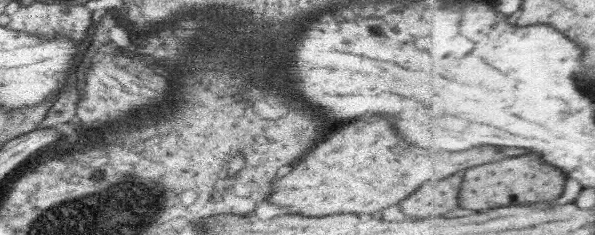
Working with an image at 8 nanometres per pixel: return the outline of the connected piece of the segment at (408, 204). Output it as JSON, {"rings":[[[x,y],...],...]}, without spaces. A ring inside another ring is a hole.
{"rings":[[[453,176],[453,178],[441,180],[441,184],[437,184],[437,182],[423,184],[405,202],[401,202],[401,208],[403,208],[403,212],[407,216],[419,216],[419,218],[425,218],[425,216],[441,216],[441,214],[453,212],[453,210],[459,208],[459,196],[461,196],[463,182],[465,182],[465,176]]]}

